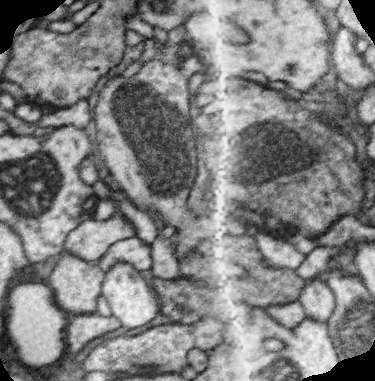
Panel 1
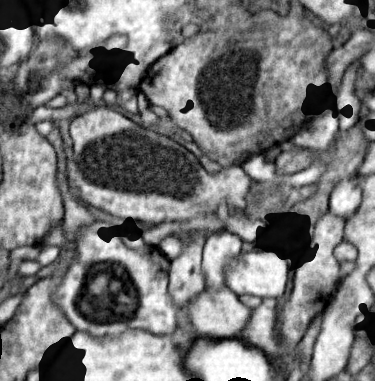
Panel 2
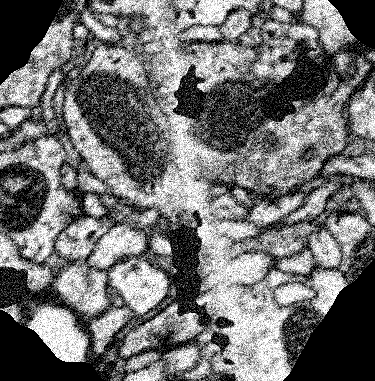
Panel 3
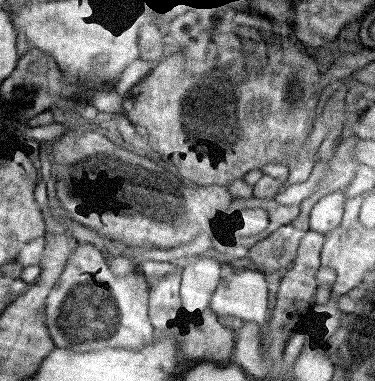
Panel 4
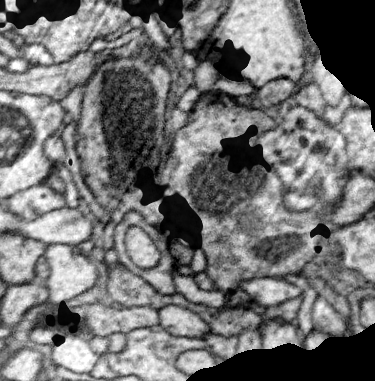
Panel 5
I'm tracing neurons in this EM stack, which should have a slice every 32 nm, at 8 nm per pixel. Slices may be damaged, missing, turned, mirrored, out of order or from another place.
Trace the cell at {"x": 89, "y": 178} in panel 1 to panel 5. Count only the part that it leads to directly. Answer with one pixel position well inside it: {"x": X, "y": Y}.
{"x": 53, "y": 151}

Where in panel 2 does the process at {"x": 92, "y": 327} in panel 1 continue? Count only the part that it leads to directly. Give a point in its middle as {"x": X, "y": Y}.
{"x": 260, "y": 333}

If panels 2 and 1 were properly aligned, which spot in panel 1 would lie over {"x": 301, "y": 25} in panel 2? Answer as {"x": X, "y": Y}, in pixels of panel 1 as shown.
{"x": 359, "y": 181}

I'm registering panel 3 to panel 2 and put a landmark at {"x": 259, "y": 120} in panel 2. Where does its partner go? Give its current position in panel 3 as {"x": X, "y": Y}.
{"x": 236, "y": 154}

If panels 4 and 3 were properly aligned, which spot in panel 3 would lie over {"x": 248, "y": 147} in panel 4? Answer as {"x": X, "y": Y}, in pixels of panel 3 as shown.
{"x": 238, "y": 164}

